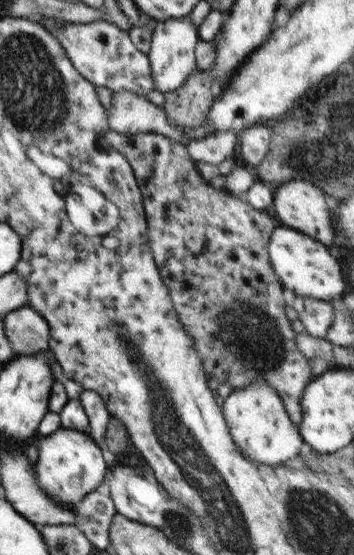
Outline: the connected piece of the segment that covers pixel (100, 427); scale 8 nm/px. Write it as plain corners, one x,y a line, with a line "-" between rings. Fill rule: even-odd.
84,390
79,400
90,422
87,433
102,448
103,456
107,464
113,464
116,459
116,454
111,452
107,443
104,442
104,436
106,435
112,414
107,410
102,396
99,396
96,392

